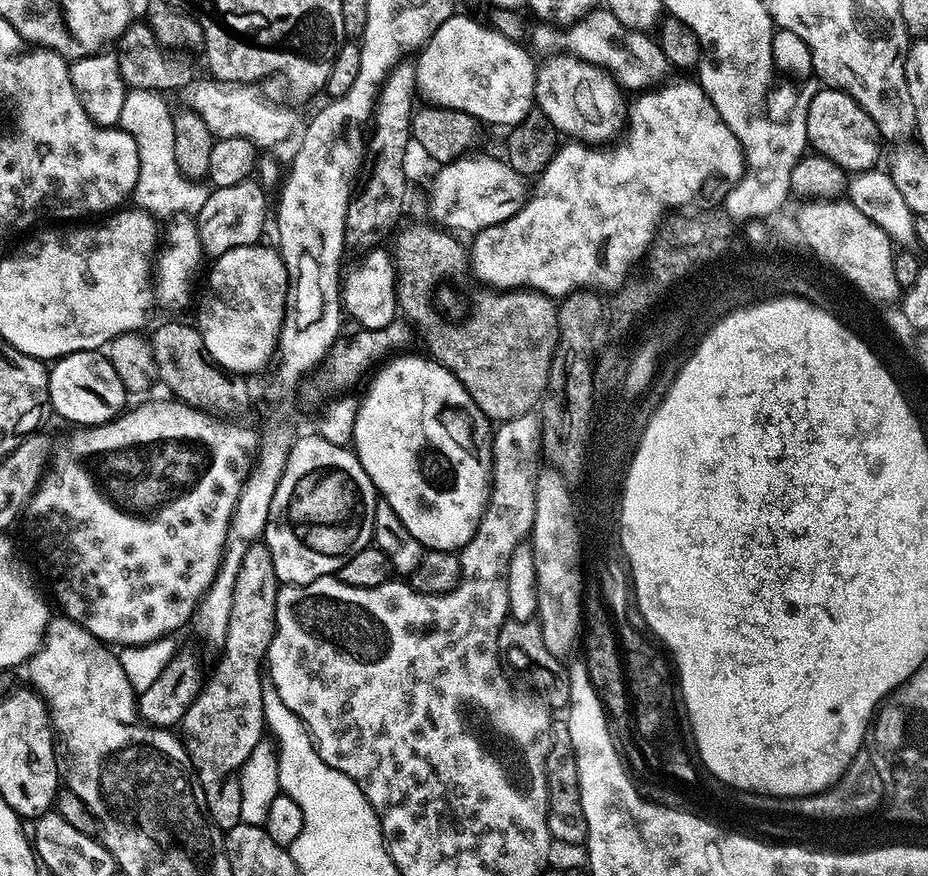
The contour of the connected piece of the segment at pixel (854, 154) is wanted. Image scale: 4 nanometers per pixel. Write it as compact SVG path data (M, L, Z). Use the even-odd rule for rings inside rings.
M824 86L817 91L816 97L810 102L806 134L809 145L834 161L845 173L864 172L877 167L876 159L880 156L880 144L882 145L881 134L870 114L866 114L860 103L850 98L850 94L841 88Z

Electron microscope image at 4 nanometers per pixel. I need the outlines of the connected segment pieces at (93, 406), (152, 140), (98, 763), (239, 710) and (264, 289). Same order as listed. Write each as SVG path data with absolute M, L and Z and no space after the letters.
M93 350L90 352L71 352L65 356L59 357L49 367L48 370L48 401L53 410L57 412L64 420L69 420L76 426L95 426L104 424L107 420L114 420L125 411L129 403L130 394L122 386L122 378L114 371L114 366L110 366L108 357L103 351Z
M131 89L124 93L119 127L134 138L140 163L138 182L131 199L135 207L157 218L169 218L182 213L195 214L202 210L202 206L206 206L209 189L203 188L203 183L189 180L178 170L178 162L174 162L174 112L168 109L163 99L165 97L161 93L150 89Z
M65 616L51 617L45 632L44 642L39 651L32 656L27 663L28 674L35 691L43 696L49 708L49 716L52 719L52 727L57 735L64 737L62 750L66 752L66 758L62 760L62 772L65 787L78 798L90 806L99 805L104 798L101 788L101 770L108 756L113 751L133 745L137 741L135 725L139 725L136 692L129 682L119 657L107 649L103 641L85 630L80 623L74 622Z
M234 609L230 610L229 626L226 630L225 640L220 653L220 661L216 664L216 669L212 672L212 677L205 679L203 681L200 692L196 697L193 698L193 702L189 705L185 712L184 719L182 721L182 729L184 728L184 744L188 747L188 756L192 759L192 768L196 771L196 780L200 783L200 789L198 789L199 795L202 797L202 803L204 805L205 813L209 820L216 825L217 829L227 830L238 826L242 823L240 815L242 814L242 786L240 785L240 768L243 764L248 763L250 754L253 750L257 748L259 744L265 739L266 736L266 725L264 723L264 707L262 706L262 665L265 663L266 657L268 655L267 646L258 646L260 644L260 638L254 634L252 626L250 624L240 624L240 620L236 620L236 611Z
M257 242L250 246L226 250L226 254L215 257L211 264L208 285L204 288L204 297L200 300L200 309L196 312L196 320L194 319L208 355L227 372L249 374L248 372L260 372L264 367L267 369L276 352L280 326L284 321L284 303L290 295L288 268L284 260L275 247L267 248L264 242Z

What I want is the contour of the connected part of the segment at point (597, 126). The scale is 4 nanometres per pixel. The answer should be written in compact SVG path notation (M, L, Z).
M569 56L551 59L536 69L536 104L539 111L550 118L557 133L564 135L565 132L568 135L565 137L576 142L600 146L611 141L626 124L624 97L620 85L601 68Z

